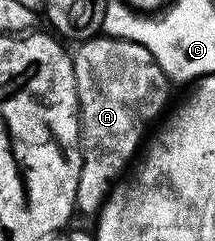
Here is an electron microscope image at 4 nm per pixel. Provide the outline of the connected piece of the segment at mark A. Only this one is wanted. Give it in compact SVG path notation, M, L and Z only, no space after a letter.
M99 33L92 39L81 40L77 44L78 52L73 52L74 72L76 73L76 89L78 90L78 114L82 120L82 164L80 165L80 185L76 185L75 208L90 217L97 216L102 210L106 198L110 196L116 184L123 178L121 173L116 173L120 165L127 168L135 162L140 148L136 141L144 141L148 132L144 125L152 125L167 110L166 102L170 99L171 80L166 78L164 69L136 41L127 39L113 39L112 36Z

